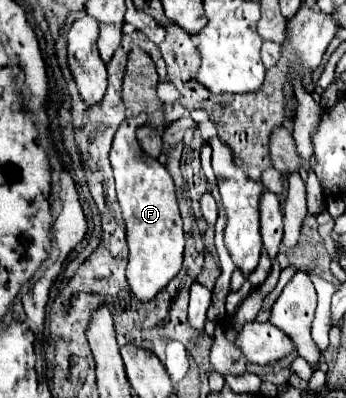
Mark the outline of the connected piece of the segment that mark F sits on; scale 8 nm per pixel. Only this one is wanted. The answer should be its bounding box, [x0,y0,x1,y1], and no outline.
[110,114,184,302]

